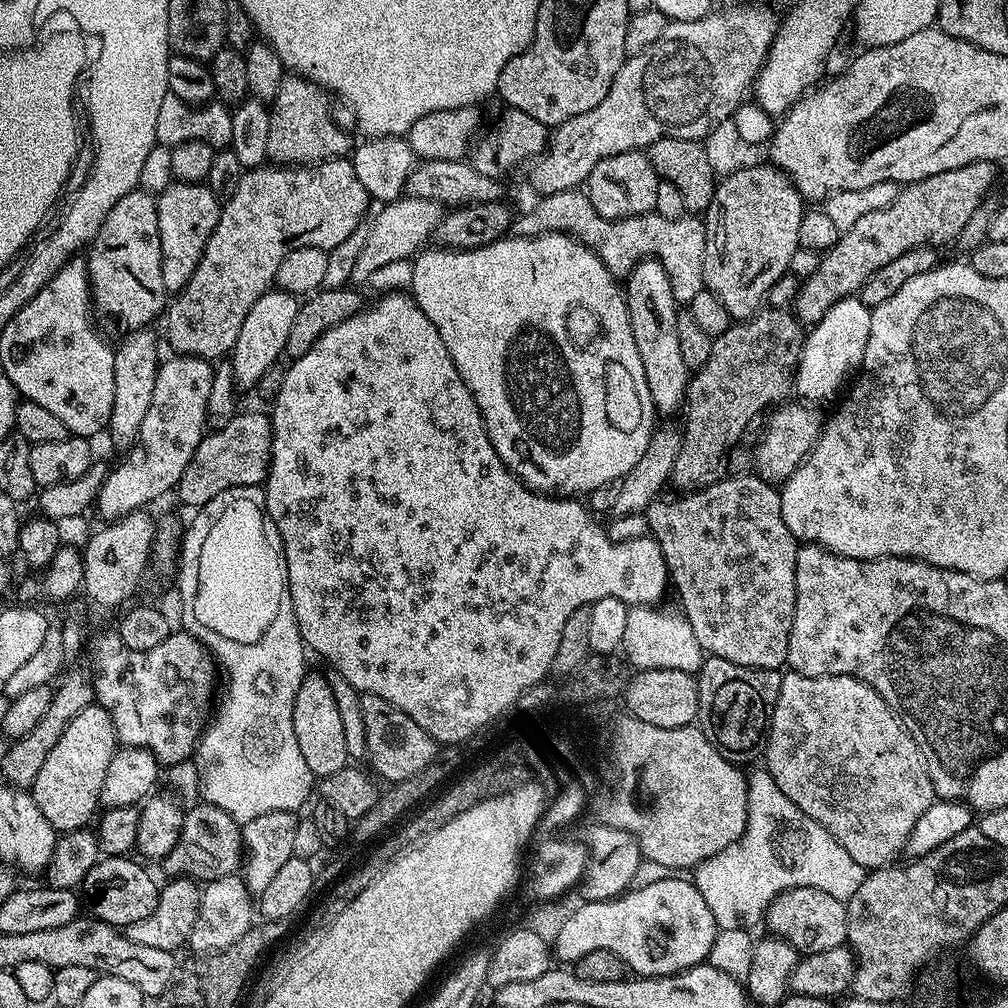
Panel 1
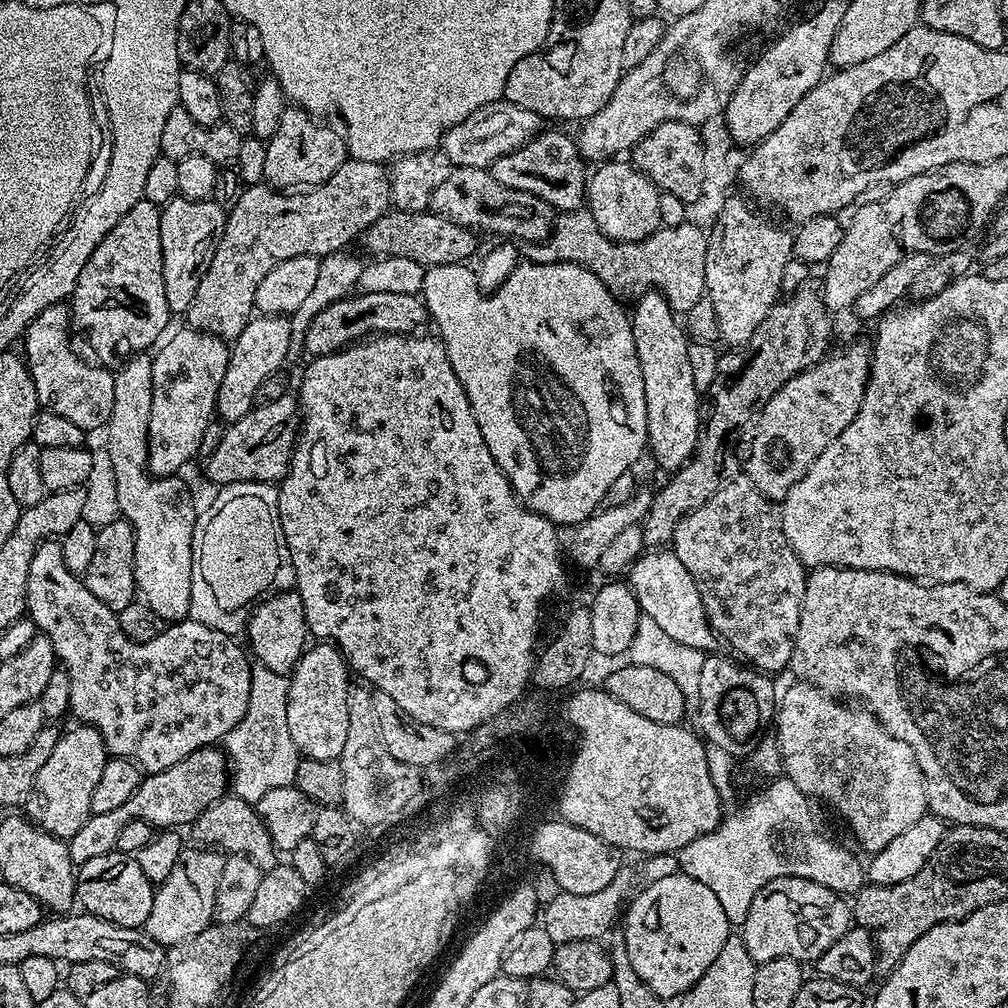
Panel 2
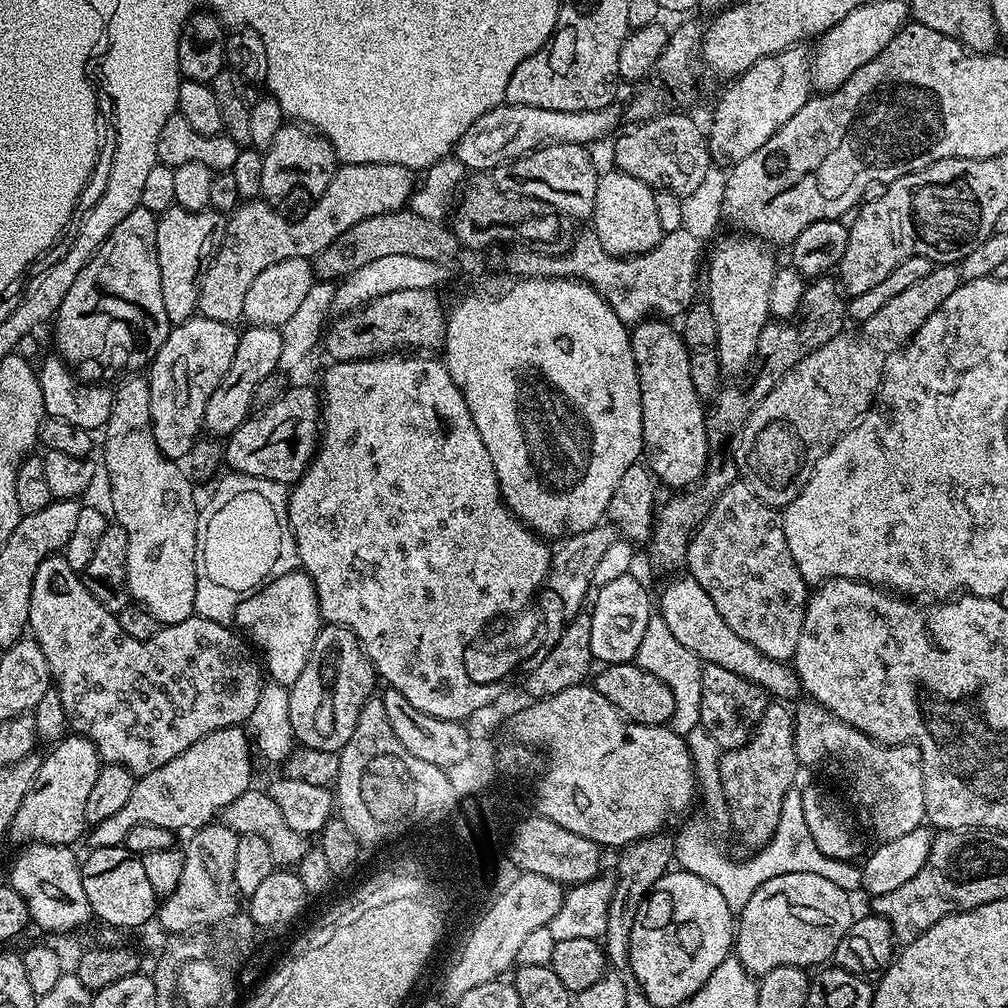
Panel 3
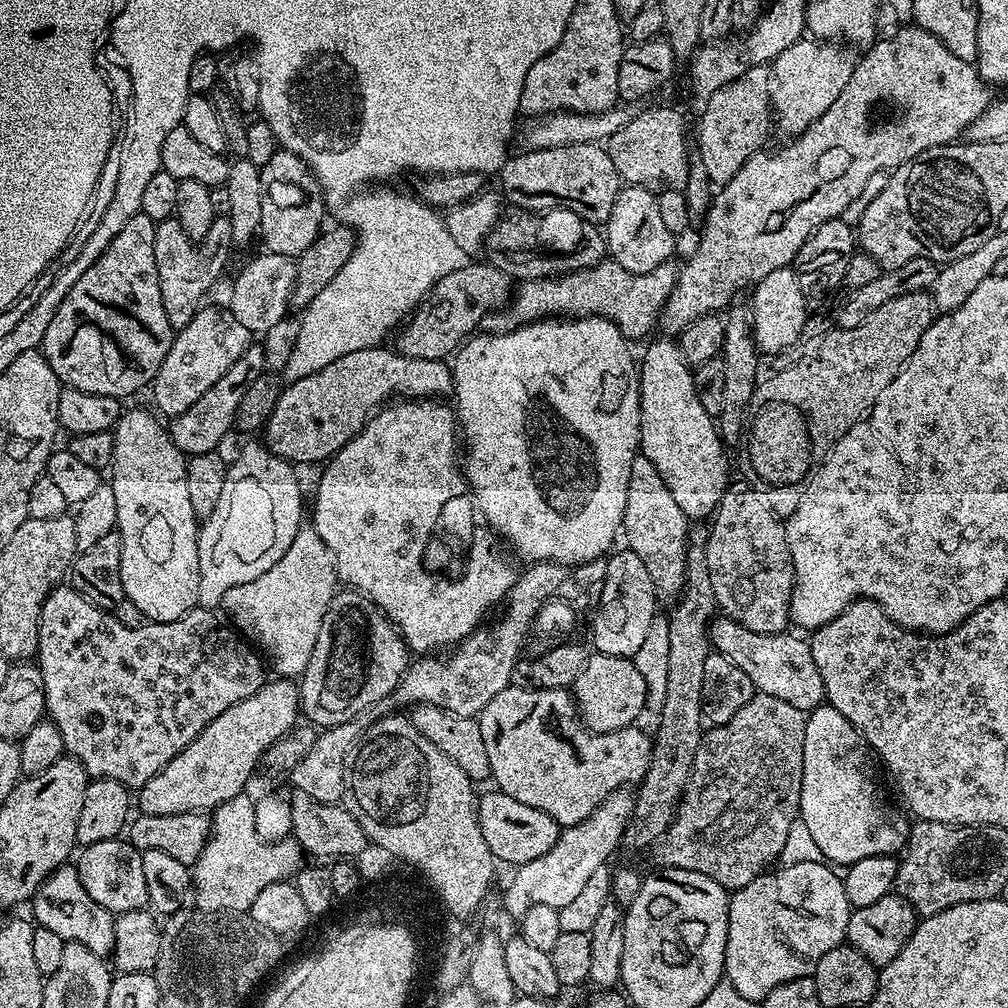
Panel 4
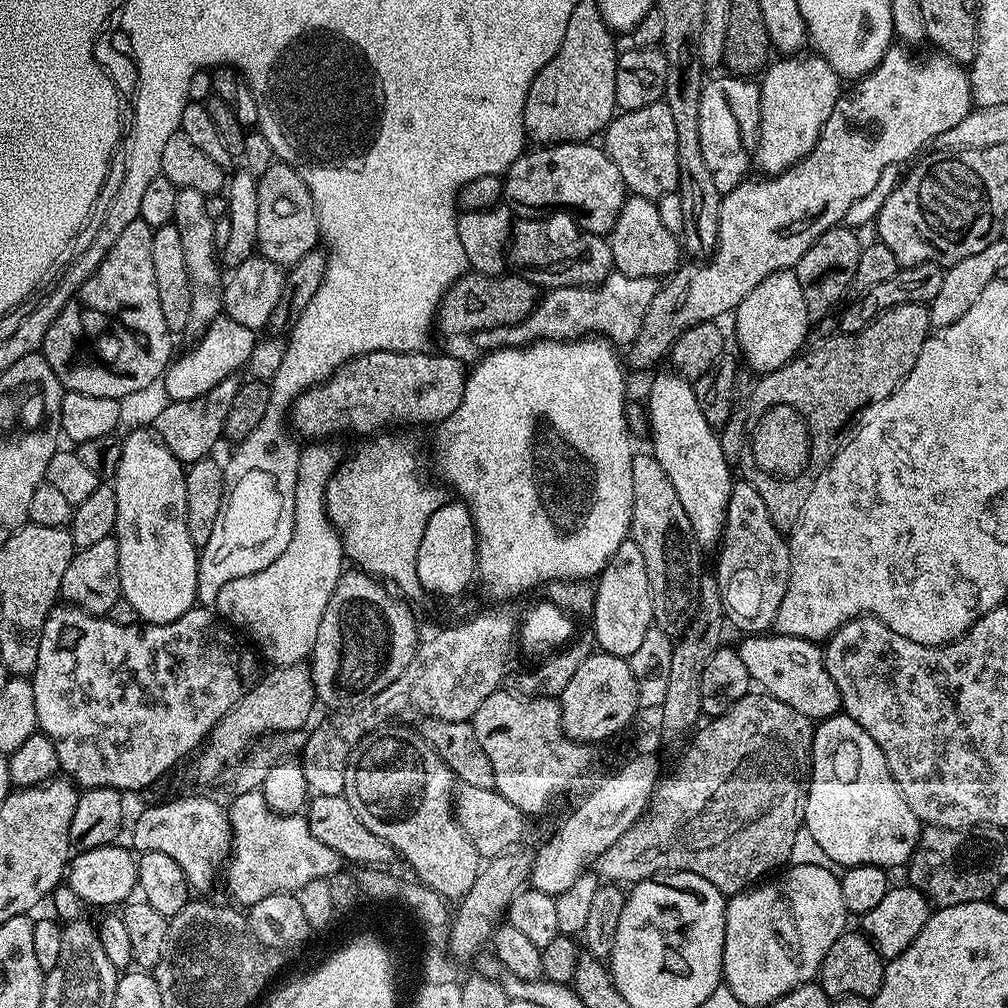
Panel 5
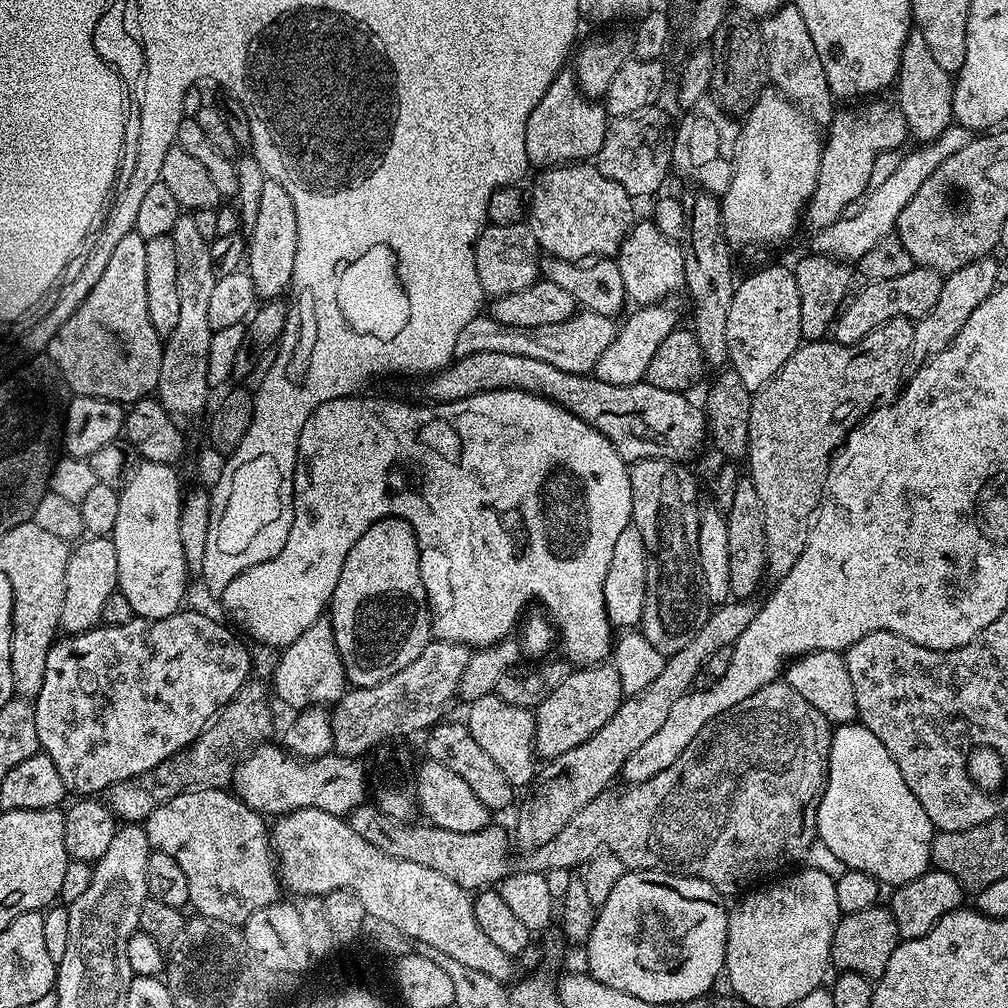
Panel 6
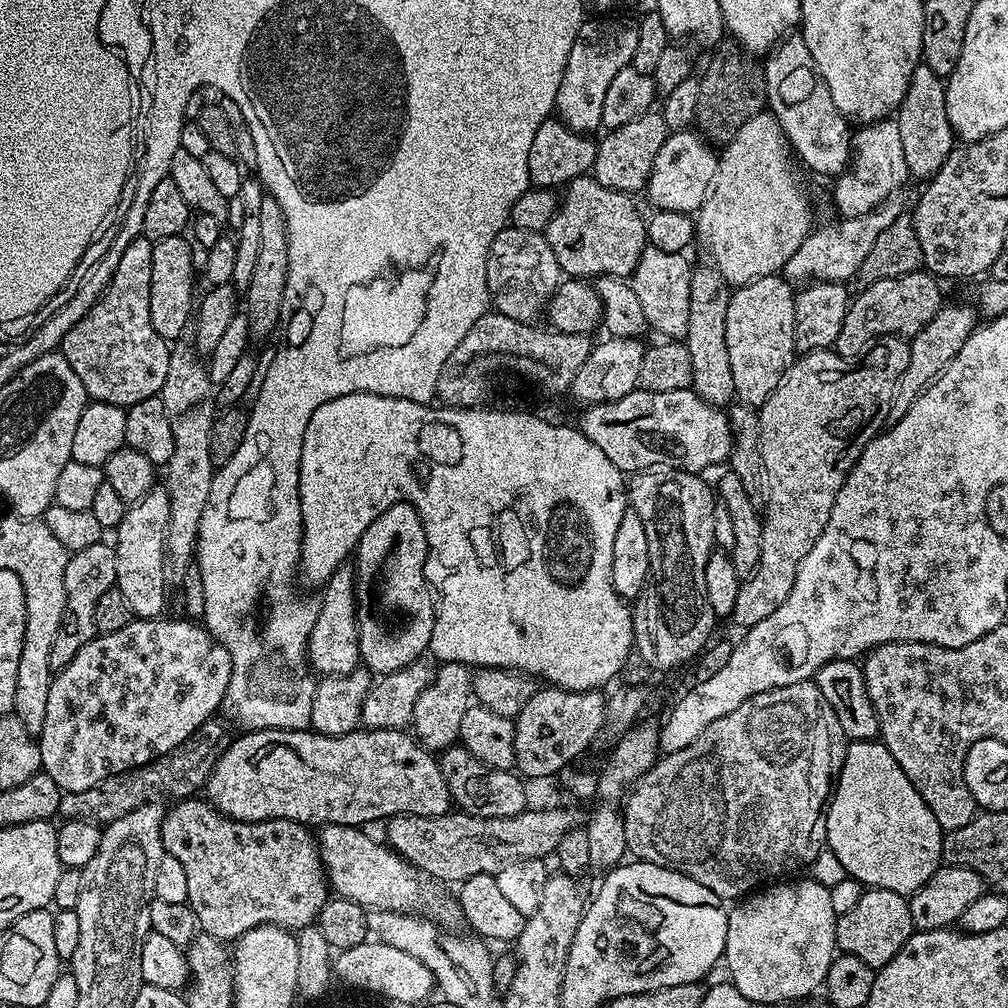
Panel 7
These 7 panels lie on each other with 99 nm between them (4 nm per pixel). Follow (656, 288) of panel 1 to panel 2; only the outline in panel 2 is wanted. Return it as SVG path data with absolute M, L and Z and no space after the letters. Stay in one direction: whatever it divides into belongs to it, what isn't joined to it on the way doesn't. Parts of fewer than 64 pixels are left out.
M657 290L641 291L636 302L636 309L631 309L630 319L634 334L634 350L638 350L638 362L642 370L642 386L646 390L647 447L650 449L650 456L652 452L653 458L662 467L675 470L681 468L692 456L702 427L702 396L694 386L694 377L690 371L690 341L683 323L678 319L677 313L672 311L663 293Z

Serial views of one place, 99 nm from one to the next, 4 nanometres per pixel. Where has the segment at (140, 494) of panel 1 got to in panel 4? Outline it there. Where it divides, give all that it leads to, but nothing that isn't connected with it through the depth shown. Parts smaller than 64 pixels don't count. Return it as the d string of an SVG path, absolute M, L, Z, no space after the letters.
M204 306L196 317L175 333L170 350L158 370L150 392L156 395L156 404L171 418L179 418L184 411L212 391L214 382L234 366L234 362L248 349L250 333L231 310L224 306Z

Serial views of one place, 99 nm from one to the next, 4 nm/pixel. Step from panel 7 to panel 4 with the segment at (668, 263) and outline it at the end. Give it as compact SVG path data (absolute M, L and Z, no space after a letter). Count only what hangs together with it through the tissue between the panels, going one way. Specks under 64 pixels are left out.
M635 186L621 187L620 192L614 198L614 204L610 206L610 214L602 228L607 255L614 262L618 262L618 266L622 266L634 274L646 274L650 270L654 270L654 266L669 263L672 258L672 251L675 250L676 244L678 244L677 237L672 236L670 230L666 230L666 226L662 223L662 214L658 211L656 197L657 193L645 188Z

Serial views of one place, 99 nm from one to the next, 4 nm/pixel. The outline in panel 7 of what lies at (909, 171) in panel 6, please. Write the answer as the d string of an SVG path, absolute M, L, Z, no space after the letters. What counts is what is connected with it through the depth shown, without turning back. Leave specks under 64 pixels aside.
M900 194L887 197L880 205L860 217L837 219L837 224L824 224L813 227L812 231L794 250L790 262L782 269L782 275L789 284L803 286L809 282L829 280L835 284L844 284L857 275L859 268L866 260L866 256L874 248L874 242L882 230L890 226L899 216L905 215L904 200Z

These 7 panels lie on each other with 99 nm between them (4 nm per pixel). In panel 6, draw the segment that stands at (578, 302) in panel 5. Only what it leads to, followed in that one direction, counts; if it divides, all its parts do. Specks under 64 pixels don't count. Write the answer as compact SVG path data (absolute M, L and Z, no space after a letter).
M589 310L577 311L562 322L543 324L537 328L506 326L493 320L491 315L481 314L462 326L462 334L458 334L456 343L456 356L479 352L509 352L550 362L550 366L558 366L558 370L563 372L588 374L595 369L598 358L602 358L602 350L606 350L606 346L616 340L617 331L618 324L613 317Z

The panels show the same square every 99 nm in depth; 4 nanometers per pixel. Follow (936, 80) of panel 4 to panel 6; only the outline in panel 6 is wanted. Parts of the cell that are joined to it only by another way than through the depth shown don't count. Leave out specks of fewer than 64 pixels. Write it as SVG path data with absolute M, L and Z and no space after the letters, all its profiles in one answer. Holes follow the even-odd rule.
M868 98L853 103L856 104L853 108L844 108L841 112L839 109L833 115L832 123L827 125L816 189L806 205L806 220L813 224L813 229L822 229L845 215L846 210L869 191L875 159L883 152L899 149L899 144L909 139L907 118L900 106L891 99L880 99L884 98ZM667 303L646 304L637 307L636 312L627 313L628 321L619 325L616 333L616 340L602 350L602 358L598 358L594 369L595 379L613 384L614 386L626 386L627 384L639 384L648 375L650 358L658 351L658 346L666 339L666 334L676 331L678 321L676 312L672 308L667 308Z

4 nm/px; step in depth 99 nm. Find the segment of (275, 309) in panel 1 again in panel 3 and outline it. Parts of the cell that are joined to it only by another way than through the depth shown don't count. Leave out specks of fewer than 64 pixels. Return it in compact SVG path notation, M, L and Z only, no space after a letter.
M248 326L245 329L240 332L240 341L234 350L230 370L222 378L222 382L218 382L218 390L214 390L214 394L206 402L202 428L212 438L231 437L232 433L238 430L238 426L242 426L245 420L249 419L253 411L251 398L254 396L255 386L266 375L281 367L280 328Z

